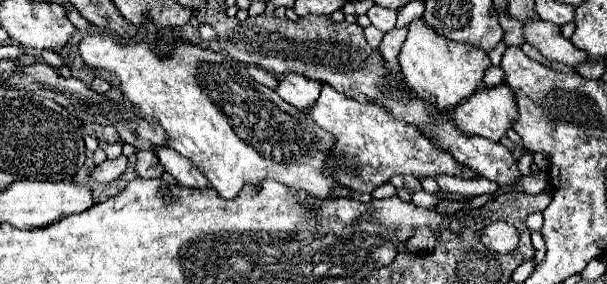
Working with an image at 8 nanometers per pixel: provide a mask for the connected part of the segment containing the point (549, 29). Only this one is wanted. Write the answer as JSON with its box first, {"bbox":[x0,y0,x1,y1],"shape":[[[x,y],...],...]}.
{"bbox":[523,20,589,66],"shape":[[[527,20],[523,22],[523,38],[549,60],[557,60],[569,66],[577,66],[589,60],[585,52],[571,44],[571,40],[561,36],[557,24],[549,24],[545,20]]]}

